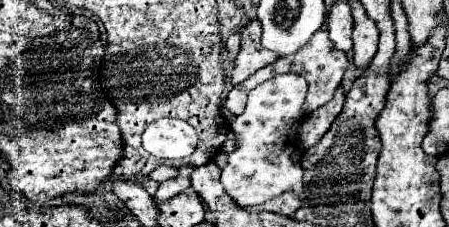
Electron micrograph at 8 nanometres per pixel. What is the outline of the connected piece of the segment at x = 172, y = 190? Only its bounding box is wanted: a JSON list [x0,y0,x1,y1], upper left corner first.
[154,166,194,202]

